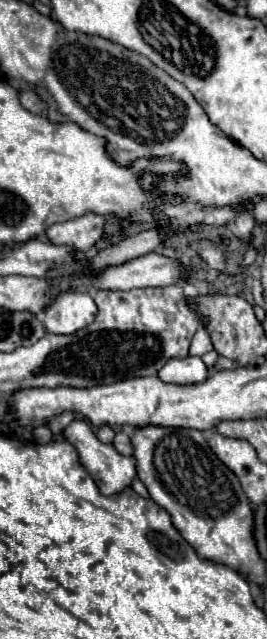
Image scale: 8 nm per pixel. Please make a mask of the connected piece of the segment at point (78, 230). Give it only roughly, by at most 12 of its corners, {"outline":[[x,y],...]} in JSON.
{"outline":[[86,213],[48,227],[54,245],[84,253],[102,237],[104,215]]}

